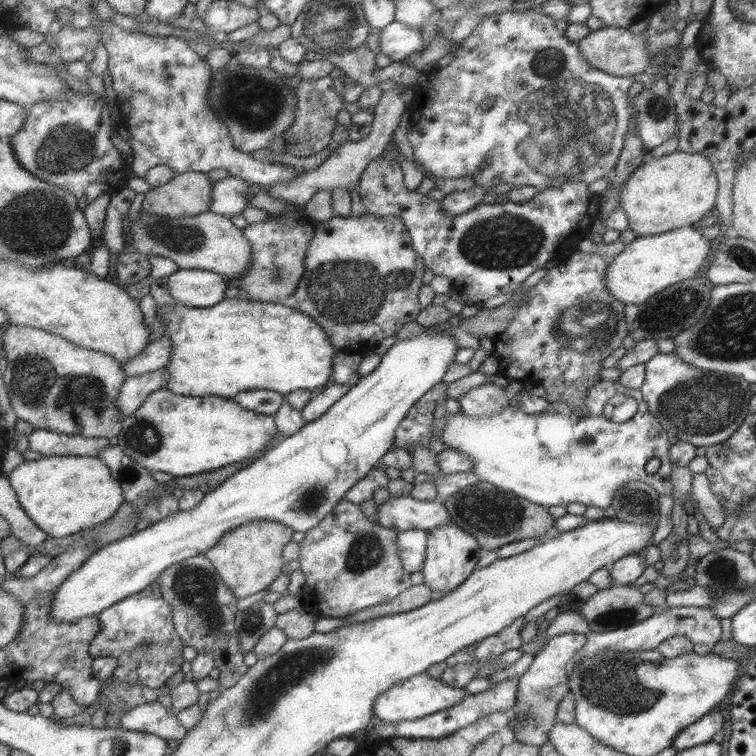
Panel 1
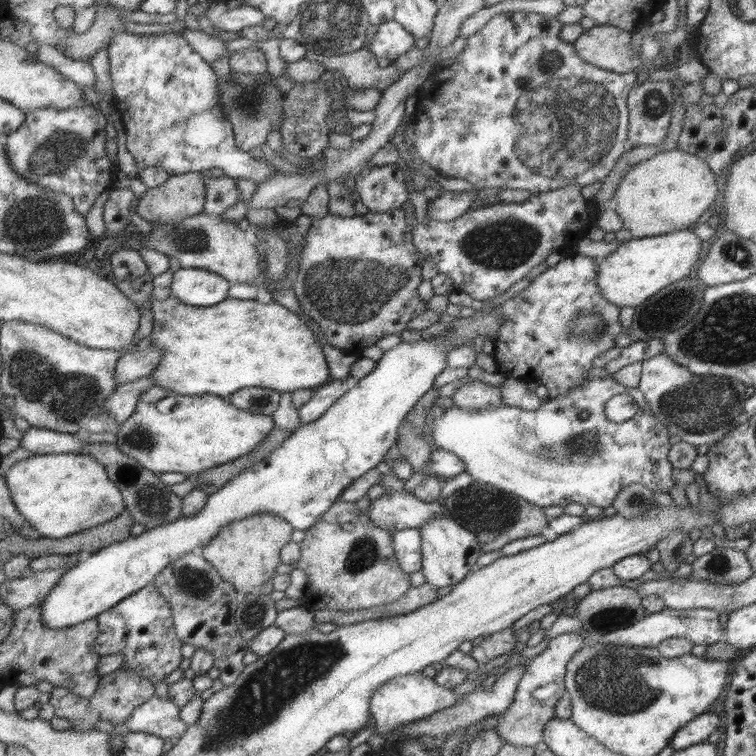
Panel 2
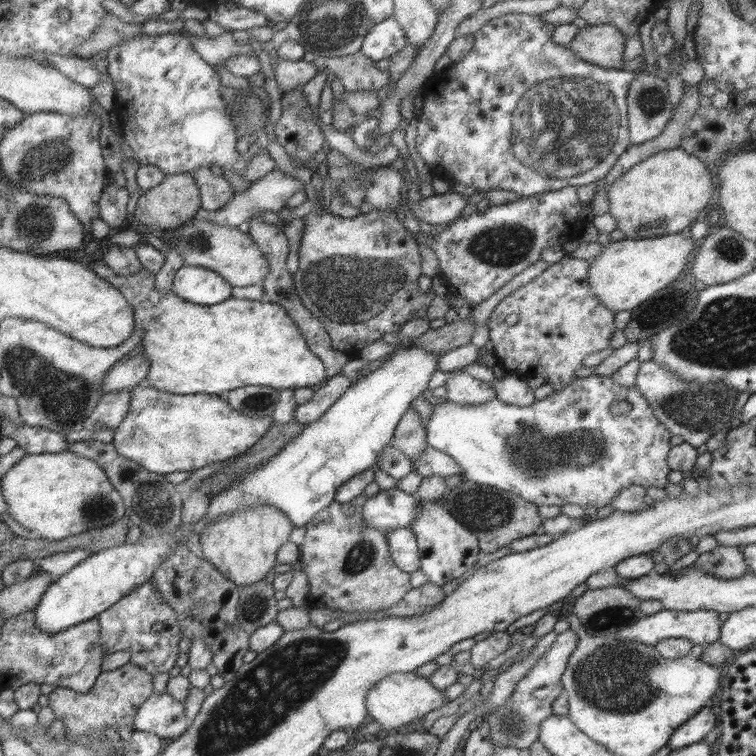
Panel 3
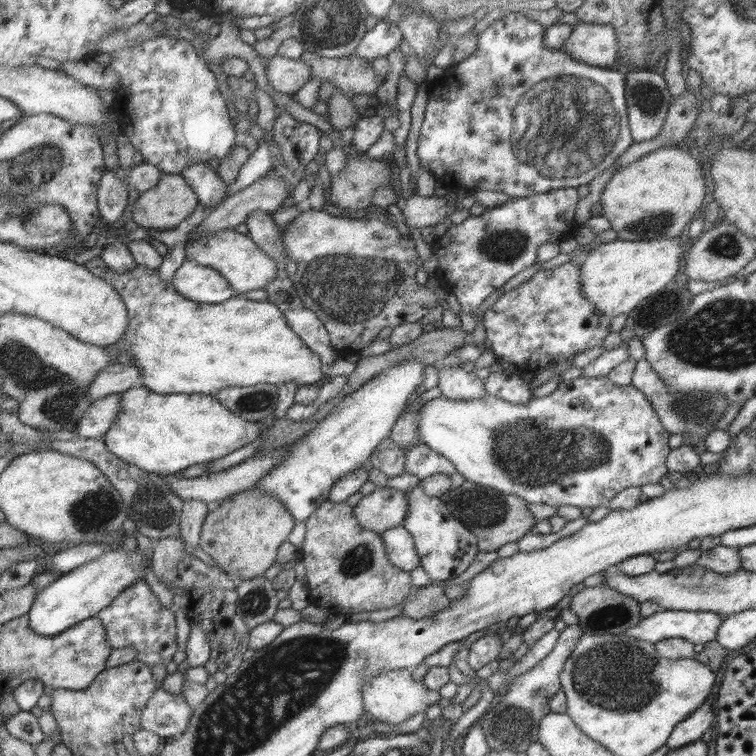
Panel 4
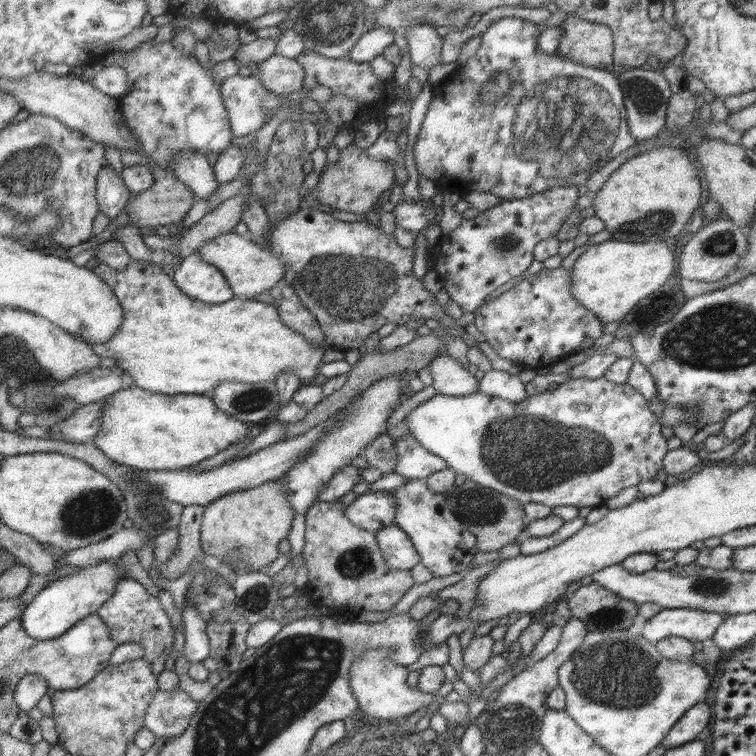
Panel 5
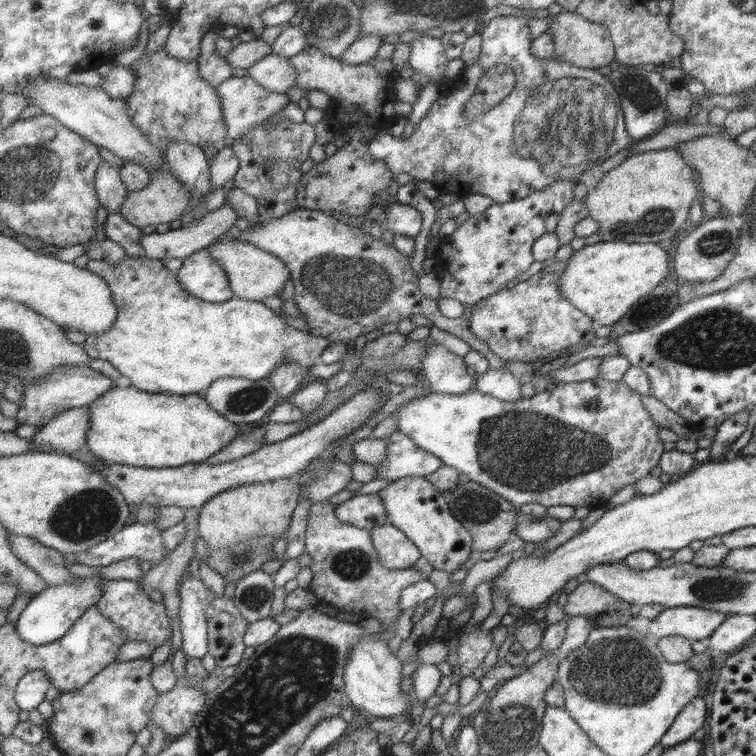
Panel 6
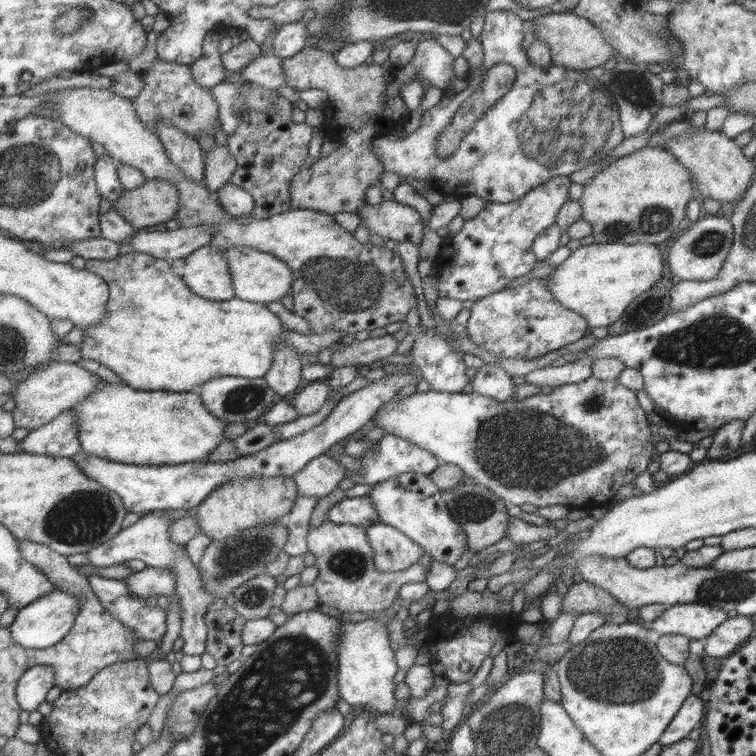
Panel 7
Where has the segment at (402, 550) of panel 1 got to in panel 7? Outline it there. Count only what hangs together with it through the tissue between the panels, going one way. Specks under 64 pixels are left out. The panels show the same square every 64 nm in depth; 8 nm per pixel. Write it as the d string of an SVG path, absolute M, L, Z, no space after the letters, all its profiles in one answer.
M382 523L371 524L366 536L373 550L373 565L381 573L405 570L424 554L417 543Z

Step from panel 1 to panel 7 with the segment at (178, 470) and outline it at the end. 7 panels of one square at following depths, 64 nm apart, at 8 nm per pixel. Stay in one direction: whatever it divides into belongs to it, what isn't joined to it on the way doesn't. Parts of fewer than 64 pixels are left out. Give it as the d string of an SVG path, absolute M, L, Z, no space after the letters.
M105 380L99 381L88 397L69 409L74 416L76 437L81 450L113 462L134 465L178 465L203 460L223 440L222 428L227 424L227 421L215 418L204 409L197 391L137 390L121 382Z

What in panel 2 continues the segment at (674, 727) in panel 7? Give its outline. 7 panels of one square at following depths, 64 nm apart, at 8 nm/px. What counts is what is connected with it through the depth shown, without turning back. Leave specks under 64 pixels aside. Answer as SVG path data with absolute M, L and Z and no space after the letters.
M708 709L690 720L685 726L675 731L670 740L670 747L676 750L683 750L686 746L707 741L707 737L719 724L719 716Z

